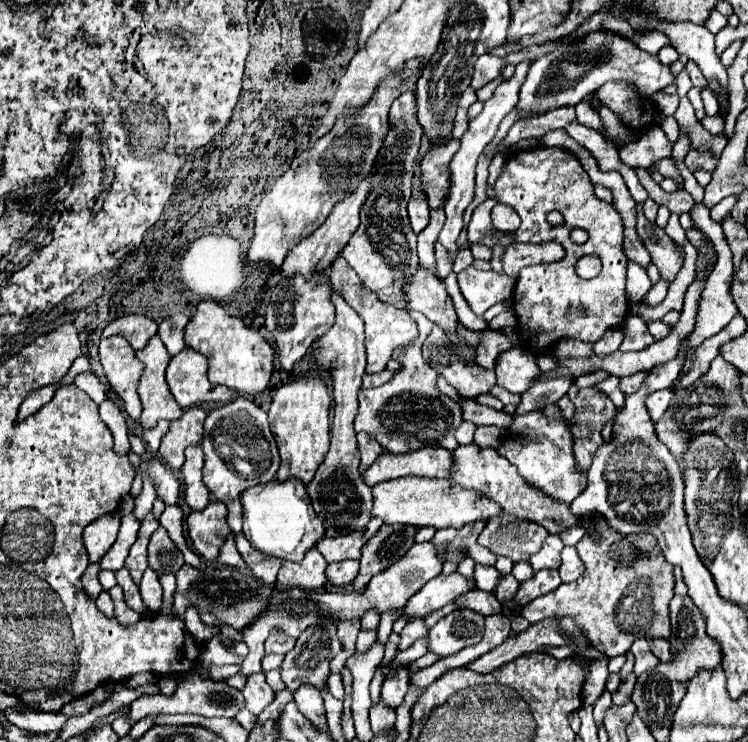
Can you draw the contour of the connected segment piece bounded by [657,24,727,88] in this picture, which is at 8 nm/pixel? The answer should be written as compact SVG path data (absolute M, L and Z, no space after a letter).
M657 24L657 30L667 34L679 54L693 60L707 80L717 78L727 88L727 72L715 54L715 36L699 24Z

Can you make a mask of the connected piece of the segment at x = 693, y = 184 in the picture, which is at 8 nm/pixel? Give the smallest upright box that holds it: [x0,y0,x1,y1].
[675,161,704,203]

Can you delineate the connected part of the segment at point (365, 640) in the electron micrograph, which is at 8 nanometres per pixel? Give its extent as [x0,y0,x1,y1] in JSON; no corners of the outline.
[357,630,377,650]

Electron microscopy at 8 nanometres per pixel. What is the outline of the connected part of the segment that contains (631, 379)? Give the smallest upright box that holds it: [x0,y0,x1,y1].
[619,372,645,396]

